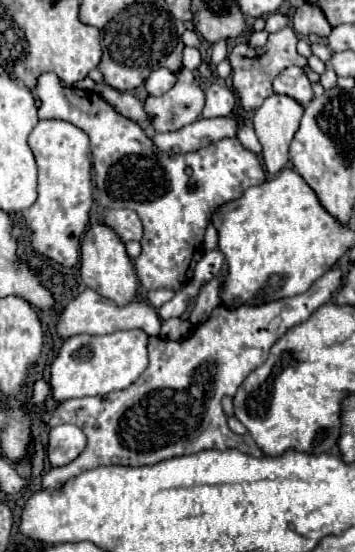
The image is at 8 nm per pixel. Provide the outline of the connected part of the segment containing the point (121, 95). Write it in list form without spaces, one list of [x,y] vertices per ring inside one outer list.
[[[95,84],[95,92],[101,94],[117,112],[121,112],[123,116],[127,116],[129,120],[135,120],[135,122],[147,122],[149,116],[147,112],[143,110],[143,104],[129,92],[119,92],[107,84]]]

